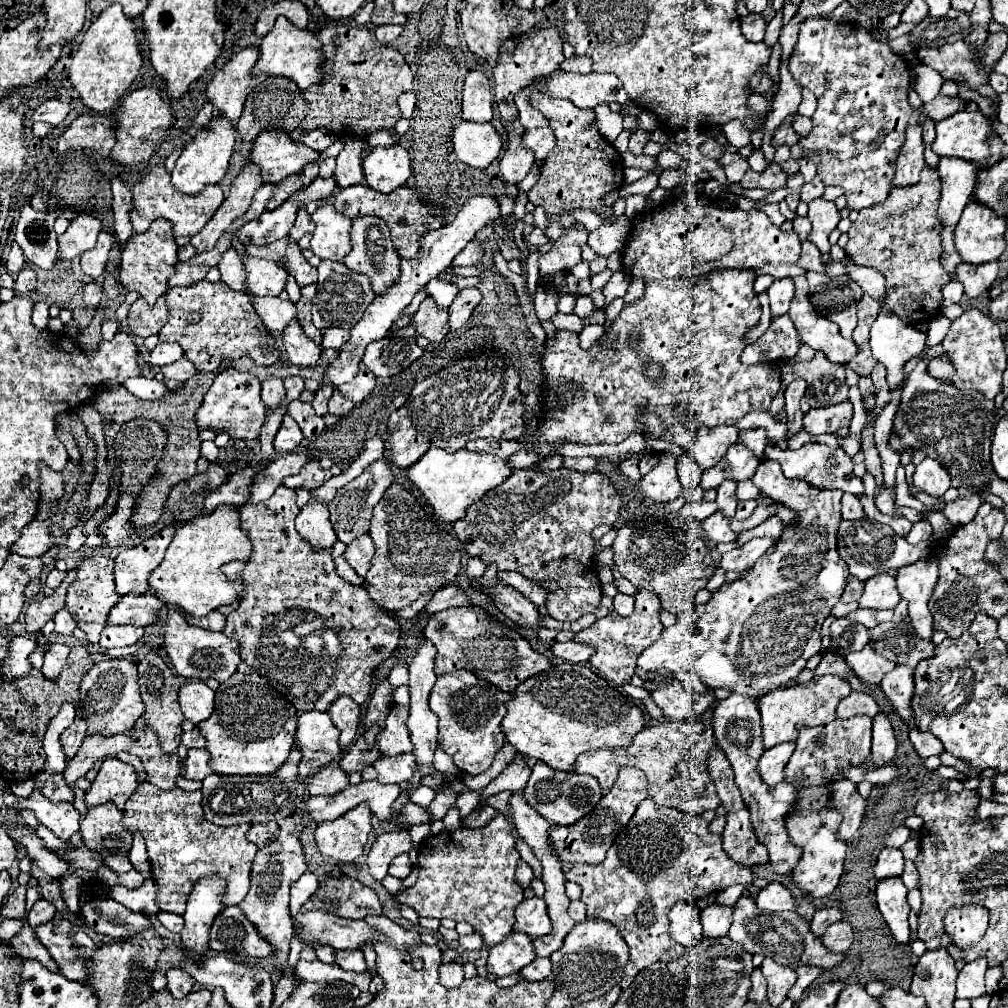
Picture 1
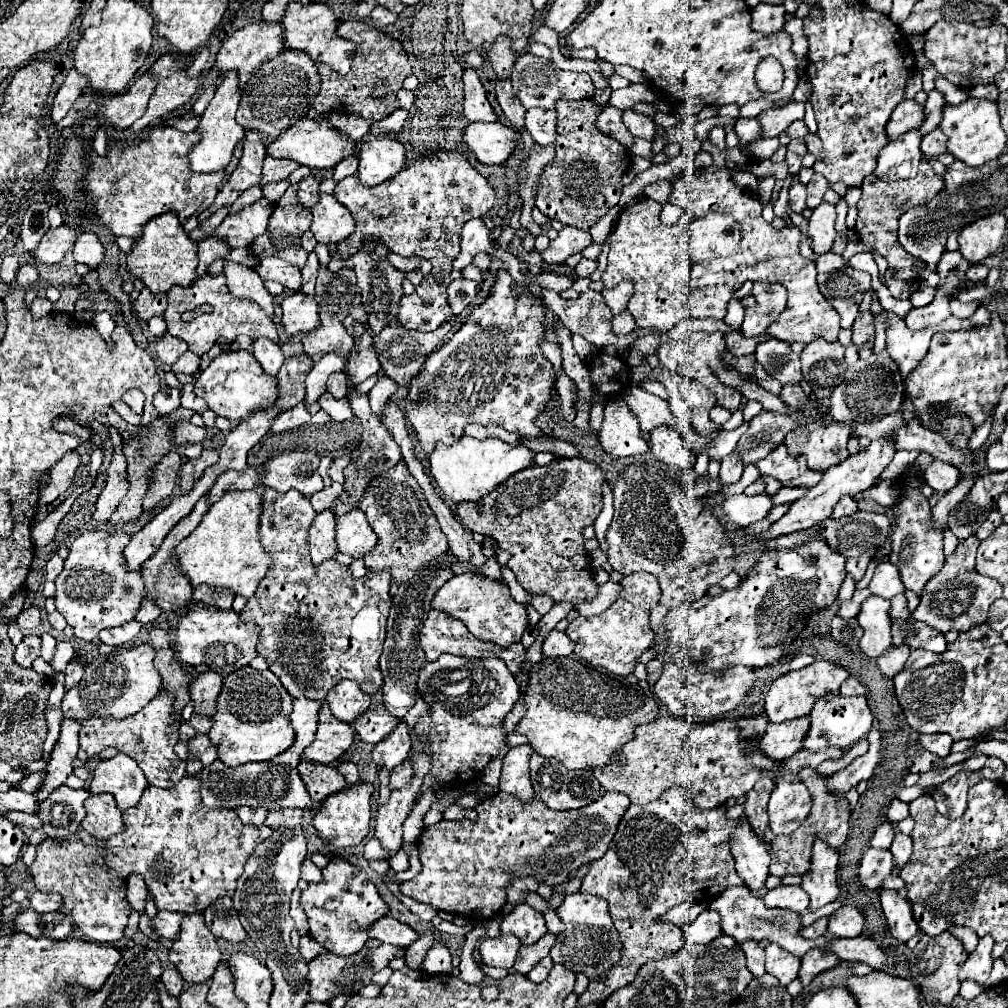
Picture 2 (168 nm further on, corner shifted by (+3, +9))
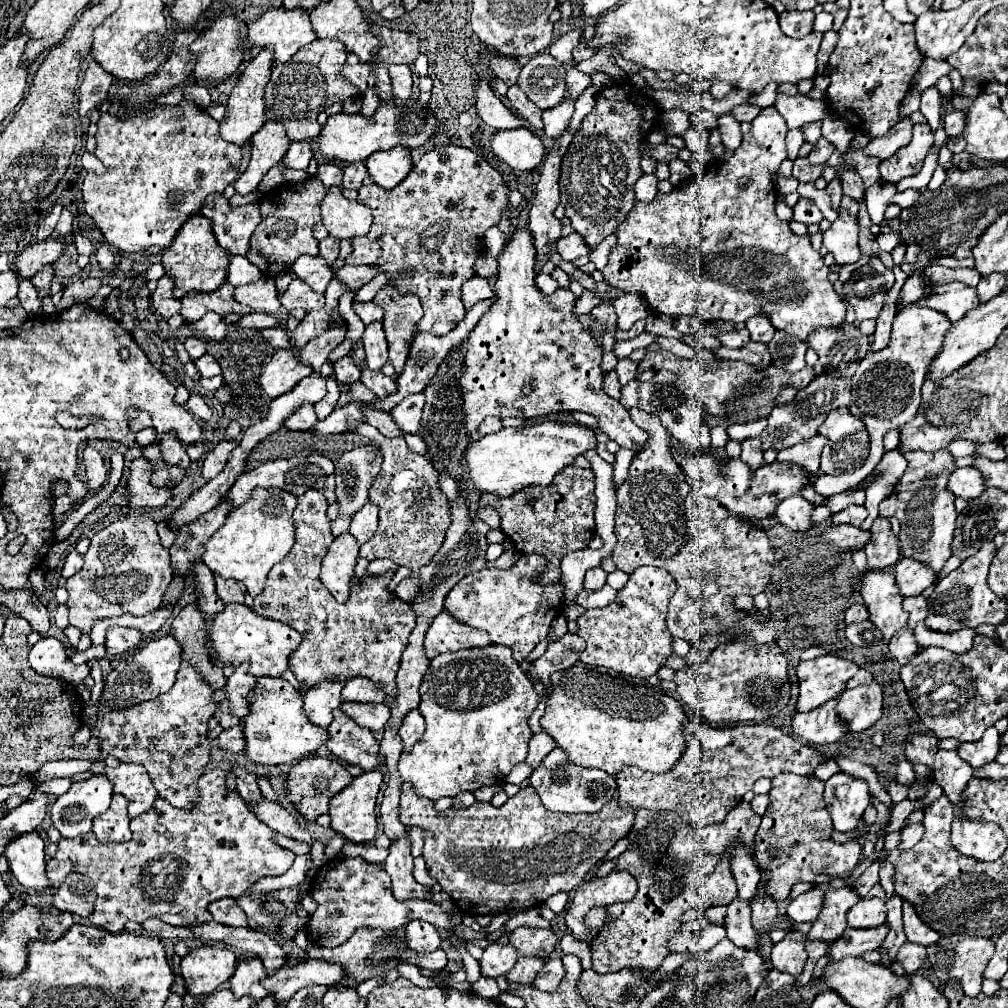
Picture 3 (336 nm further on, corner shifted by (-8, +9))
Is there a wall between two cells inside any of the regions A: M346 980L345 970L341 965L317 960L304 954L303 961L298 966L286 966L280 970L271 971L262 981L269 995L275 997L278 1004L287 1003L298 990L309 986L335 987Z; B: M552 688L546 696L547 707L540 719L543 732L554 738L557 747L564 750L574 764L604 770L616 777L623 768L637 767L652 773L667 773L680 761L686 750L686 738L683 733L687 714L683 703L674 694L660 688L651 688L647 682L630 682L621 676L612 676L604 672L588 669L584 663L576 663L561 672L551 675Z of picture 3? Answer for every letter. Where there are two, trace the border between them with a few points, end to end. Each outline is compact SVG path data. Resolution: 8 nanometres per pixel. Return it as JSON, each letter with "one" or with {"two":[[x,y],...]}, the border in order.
{"A":"one","B":"one"}

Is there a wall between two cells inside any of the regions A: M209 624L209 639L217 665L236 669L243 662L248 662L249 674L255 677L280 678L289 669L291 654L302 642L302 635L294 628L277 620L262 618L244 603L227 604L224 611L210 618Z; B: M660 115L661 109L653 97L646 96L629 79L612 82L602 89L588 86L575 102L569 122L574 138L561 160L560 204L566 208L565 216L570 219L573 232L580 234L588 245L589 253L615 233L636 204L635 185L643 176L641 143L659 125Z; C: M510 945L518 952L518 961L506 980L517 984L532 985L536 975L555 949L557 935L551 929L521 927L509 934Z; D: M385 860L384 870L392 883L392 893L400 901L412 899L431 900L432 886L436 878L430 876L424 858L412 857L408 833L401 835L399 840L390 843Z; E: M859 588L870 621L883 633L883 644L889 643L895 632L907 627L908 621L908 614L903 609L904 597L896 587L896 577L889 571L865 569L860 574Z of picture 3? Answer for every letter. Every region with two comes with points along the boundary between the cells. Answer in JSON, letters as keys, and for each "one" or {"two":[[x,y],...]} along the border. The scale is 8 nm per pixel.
{"A":"one","B":{"two":[[598,89],[595,92],[591,109],[578,124],[575,133]]},"C":{"two":[[519,957],[545,956],[547,958]]},"D":{"two":[[413,858],[412,876],[420,884],[431,886]]},"E":"one"}

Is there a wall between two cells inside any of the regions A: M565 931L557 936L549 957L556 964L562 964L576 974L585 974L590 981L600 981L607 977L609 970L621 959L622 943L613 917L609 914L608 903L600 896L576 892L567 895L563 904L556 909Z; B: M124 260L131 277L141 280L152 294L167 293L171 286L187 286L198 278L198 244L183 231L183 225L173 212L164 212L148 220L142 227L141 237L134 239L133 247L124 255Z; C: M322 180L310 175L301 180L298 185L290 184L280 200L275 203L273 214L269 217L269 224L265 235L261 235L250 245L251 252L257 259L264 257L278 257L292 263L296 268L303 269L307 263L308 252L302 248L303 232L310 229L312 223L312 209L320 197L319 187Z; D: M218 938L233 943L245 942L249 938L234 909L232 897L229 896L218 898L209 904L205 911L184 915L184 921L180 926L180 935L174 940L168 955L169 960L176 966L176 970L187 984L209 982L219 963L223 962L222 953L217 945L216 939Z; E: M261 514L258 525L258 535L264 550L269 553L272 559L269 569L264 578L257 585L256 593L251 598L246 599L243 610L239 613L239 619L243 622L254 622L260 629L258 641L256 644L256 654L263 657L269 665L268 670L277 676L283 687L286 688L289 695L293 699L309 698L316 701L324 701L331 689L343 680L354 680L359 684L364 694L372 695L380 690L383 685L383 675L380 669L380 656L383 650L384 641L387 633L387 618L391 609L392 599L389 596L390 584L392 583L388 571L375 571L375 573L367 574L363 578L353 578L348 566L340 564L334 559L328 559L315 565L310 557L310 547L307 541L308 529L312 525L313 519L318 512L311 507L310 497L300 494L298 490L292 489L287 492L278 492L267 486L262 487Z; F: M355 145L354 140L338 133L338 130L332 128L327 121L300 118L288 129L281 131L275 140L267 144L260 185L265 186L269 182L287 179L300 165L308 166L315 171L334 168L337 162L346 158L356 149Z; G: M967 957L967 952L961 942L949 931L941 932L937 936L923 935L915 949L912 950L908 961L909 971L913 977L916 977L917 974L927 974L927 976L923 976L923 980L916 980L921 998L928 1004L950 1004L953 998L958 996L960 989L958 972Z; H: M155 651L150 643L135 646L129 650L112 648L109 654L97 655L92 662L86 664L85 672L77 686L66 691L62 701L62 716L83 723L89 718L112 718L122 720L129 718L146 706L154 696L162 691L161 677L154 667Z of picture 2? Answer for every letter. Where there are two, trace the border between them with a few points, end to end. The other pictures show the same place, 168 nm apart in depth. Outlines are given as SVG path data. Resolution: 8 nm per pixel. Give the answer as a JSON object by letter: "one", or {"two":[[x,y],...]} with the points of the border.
{"A":"one","B":"one","C":{"two":[[298,185],[296,190],[298,201],[311,211]]},"D":{"two":[[202,911],[204,925],[216,938]]},"E":"one","F":{"two":[[266,155],[276,158],[290,158],[299,165]]},"G":"one","H":"one"}

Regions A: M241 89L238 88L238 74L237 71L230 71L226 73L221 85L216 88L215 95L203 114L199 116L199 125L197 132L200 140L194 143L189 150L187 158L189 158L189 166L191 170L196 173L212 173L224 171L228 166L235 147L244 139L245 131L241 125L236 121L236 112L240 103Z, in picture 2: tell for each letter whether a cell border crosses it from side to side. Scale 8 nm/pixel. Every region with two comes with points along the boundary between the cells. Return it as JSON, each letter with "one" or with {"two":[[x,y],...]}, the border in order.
{"A":"one"}

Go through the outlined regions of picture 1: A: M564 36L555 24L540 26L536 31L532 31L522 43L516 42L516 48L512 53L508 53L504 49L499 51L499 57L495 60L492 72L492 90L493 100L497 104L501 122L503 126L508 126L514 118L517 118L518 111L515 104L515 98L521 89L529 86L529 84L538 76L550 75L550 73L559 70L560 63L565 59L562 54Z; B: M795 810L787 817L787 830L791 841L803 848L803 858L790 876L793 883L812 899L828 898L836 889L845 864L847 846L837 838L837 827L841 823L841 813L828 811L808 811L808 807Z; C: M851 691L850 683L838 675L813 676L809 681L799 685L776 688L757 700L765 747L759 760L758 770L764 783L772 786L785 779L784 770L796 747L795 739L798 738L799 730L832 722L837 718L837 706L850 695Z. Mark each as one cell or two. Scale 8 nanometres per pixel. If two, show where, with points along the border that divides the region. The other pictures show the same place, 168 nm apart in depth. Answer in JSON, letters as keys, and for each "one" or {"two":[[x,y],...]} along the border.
{"A":"one","B":"one","C":{"two":[[794,740],[779,742],[765,750]]}}

